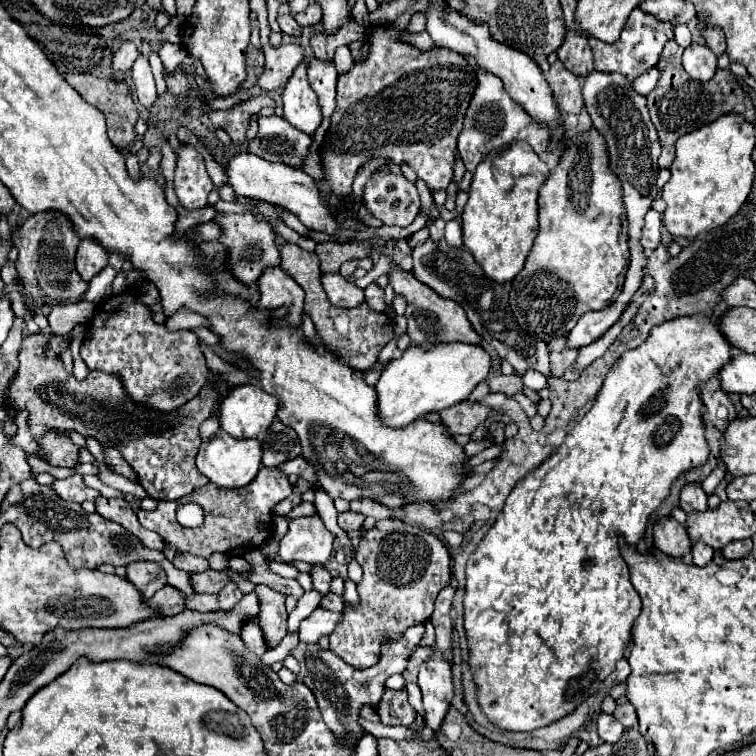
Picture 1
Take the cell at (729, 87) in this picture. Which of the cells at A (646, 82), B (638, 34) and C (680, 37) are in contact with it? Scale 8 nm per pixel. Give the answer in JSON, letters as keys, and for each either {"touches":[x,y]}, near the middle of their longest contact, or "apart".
{"A":{"touches":[658,80]},"B":{"touches":[661,51]},"C":{"touches":[678,43]}}

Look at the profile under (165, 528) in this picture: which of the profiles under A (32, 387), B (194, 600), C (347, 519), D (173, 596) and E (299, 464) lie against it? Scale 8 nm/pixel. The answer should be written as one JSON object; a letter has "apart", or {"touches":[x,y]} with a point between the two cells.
{"A":{"touches":[184,495]},"B":"apart","C":"apart","D":"apart","E":{"touches":[281,472]}}

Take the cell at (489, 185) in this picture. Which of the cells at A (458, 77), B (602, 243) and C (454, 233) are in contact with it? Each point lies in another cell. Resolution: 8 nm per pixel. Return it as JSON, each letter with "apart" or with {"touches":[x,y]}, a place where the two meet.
{"A":"apart","B":{"touches":[537,228]},"C":{"touches":[461,232]}}

